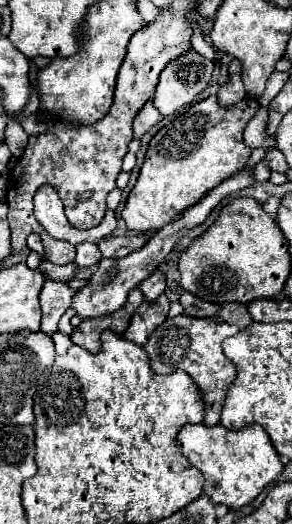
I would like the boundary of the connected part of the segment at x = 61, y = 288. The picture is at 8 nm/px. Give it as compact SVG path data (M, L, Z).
M47 280L39 302L41 302L41 310L43 310L43 320L41 320L41 330L45 334L53 334L57 332L57 322L59 318L65 314L65 310L71 306L71 296L77 290L69 288L65 282L53 282Z

